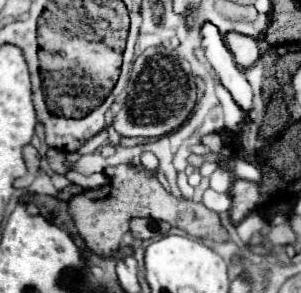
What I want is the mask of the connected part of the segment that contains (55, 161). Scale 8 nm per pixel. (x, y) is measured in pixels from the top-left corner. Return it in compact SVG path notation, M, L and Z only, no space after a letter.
M50 149L50 151L46 153L46 157L48 157L48 163L50 163L50 167L52 167L54 173L66 175L66 173L70 171L70 167L64 165L64 153L62 153L62 151L58 151L58 149Z

